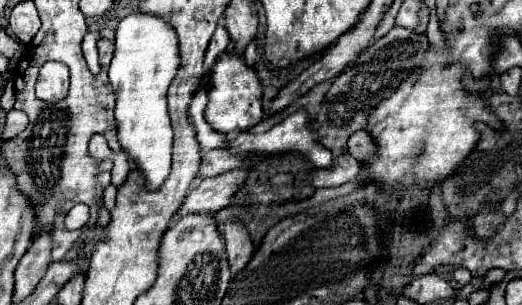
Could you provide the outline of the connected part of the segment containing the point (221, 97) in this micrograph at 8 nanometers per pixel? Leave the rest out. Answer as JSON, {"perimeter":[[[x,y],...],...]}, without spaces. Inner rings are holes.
{"perimeter":[[[225,51],[219,55],[217,63],[209,75],[209,89],[207,89],[207,109],[205,121],[215,127],[219,133],[231,131],[249,131],[263,119],[263,89],[257,79],[255,67],[249,67],[243,57],[237,57],[233,51]]]}

